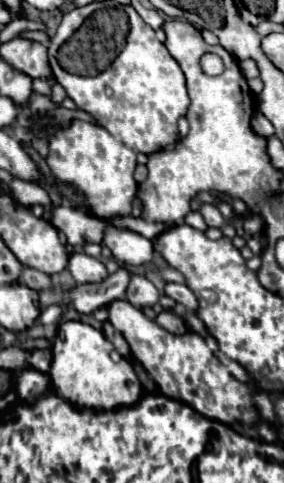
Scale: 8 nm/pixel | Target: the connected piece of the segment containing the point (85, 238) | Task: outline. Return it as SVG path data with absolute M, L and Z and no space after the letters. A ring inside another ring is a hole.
M52 205L50 223L66 237L70 245L102 243L102 233L108 221L102 221L94 215L86 215L68 205Z

